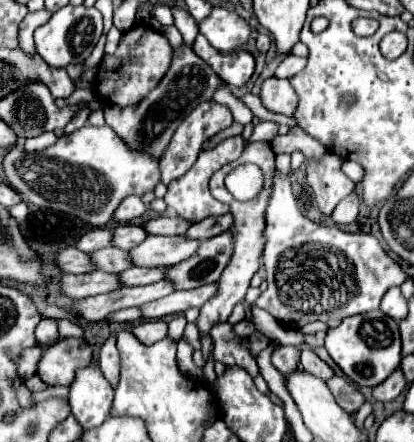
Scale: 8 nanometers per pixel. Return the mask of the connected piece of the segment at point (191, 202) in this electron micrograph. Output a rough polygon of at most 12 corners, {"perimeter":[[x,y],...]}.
{"perimeter":[[240,135],[202,151],[186,175],[172,181],[168,209],[190,223],[226,215],[208,181],[244,151]]}

